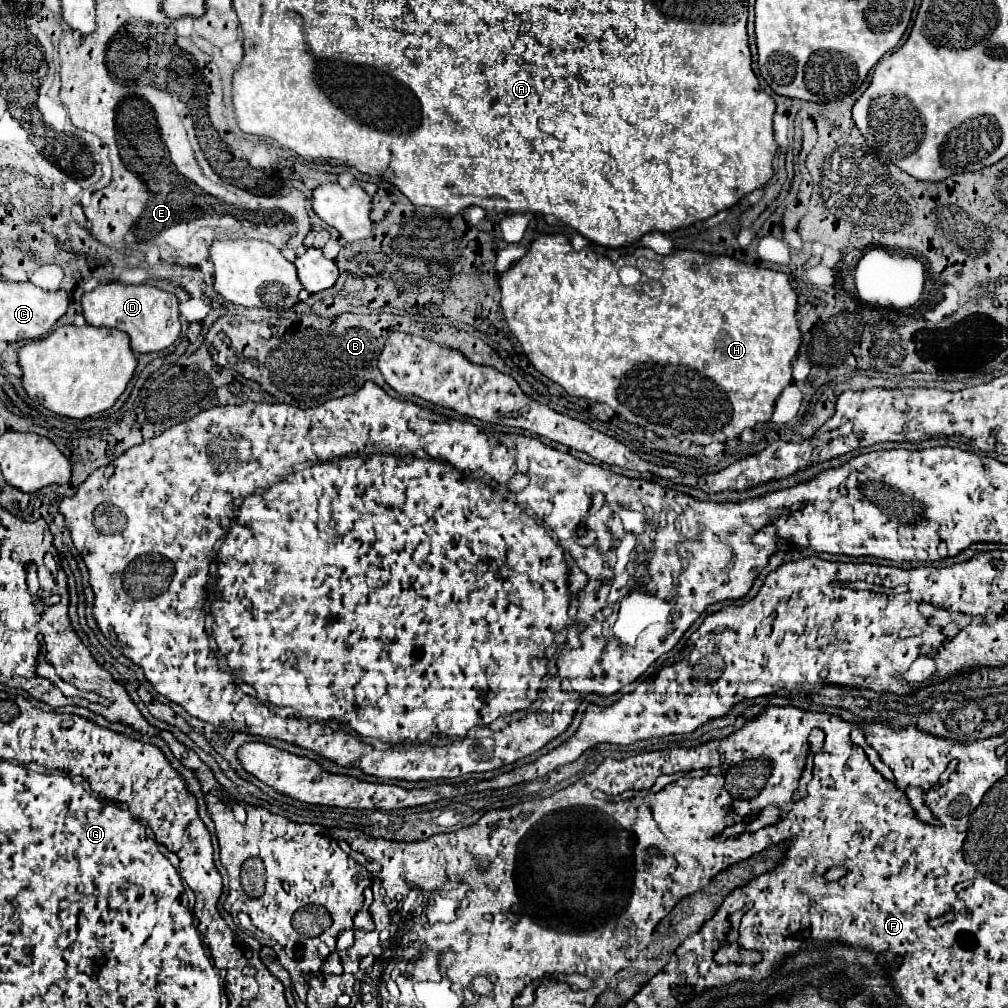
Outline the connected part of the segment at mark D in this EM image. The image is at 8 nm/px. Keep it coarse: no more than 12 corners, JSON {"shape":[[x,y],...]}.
{"shape":[[100,283],[88,325],[114,327],[134,353],[180,335],[178,299],[152,285]]}

